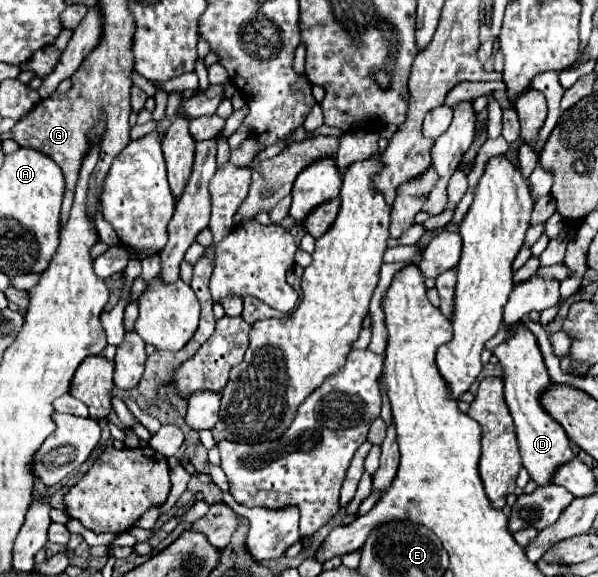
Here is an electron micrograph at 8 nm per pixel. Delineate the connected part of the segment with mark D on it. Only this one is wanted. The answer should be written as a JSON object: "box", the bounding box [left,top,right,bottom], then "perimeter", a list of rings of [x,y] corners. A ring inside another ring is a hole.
{"box":[494,325,574,485],"perimeter":[[[518,325],[518,329],[506,337],[504,343],[500,343],[494,349],[494,355],[498,357],[500,365],[502,365],[502,381],[504,381],[504,399],[508,405],[508,411],[514,419],[514,429],[516,429],[516,437],[518,437],[518,445],[520,445],[520,455],[522,455],[522,465],[528,469],[530,477],[538,483],[538,485],[546,485],[552,483],[552,475],[554,471],[574,459],[574,453],[570,449],[570,441],[562,429],[560,423],[556,423],[544,409],[540,403],[540,395],[542,391],[550,385],[550,375],[544,363],[544,357],[540,353],[538,341],[534,337],[534,333],[524,327]]]}

